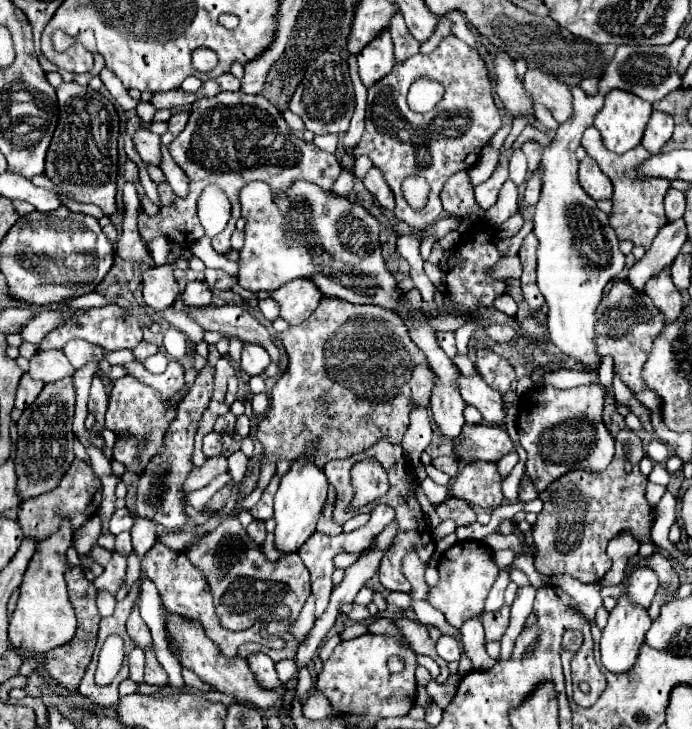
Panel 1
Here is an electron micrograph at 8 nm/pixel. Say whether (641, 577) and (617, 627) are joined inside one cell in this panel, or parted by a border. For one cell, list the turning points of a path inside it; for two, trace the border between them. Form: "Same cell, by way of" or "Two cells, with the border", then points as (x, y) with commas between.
Two cells, with the border (628, 576), (629, 586), (627, 589), (627, 593), (629, 599), (631, 601), (635, 601), (636, 604), (644, 605), (644, 608), (648, 609)

